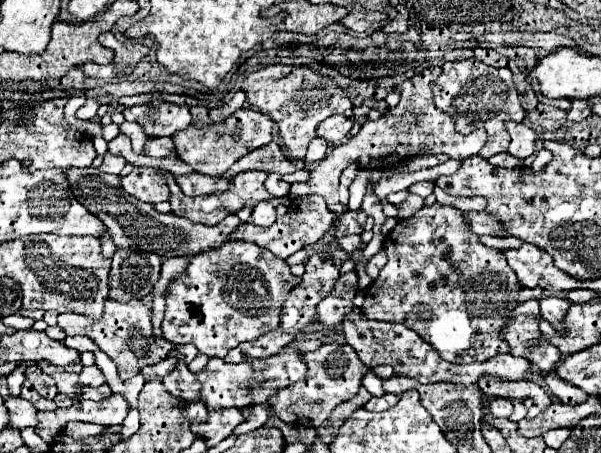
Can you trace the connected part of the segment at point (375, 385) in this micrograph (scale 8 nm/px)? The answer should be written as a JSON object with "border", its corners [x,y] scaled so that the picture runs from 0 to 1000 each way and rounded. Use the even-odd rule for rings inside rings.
{"border":[[[614,819],[614,823],[604,832],[604,854],[607,854],[621,876],[631,876],[631,872],[637,872],[634,841],[637,841],[637,837],[631,837],[627,828],[621,828],[621,823]]]}

